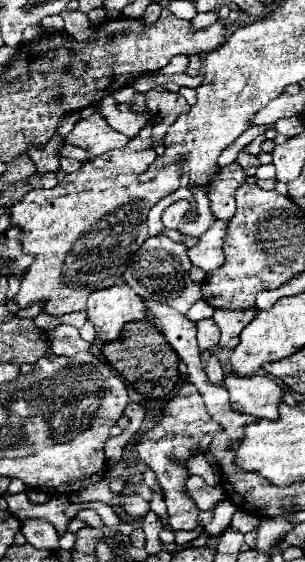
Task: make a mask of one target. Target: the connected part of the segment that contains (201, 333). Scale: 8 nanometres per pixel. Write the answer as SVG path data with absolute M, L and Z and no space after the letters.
M214 319L198 321L198 323L196 323L196 329L198 329L198 345L200 345L202 351L218 345L220 331L218 331L218 325L214 323Z

